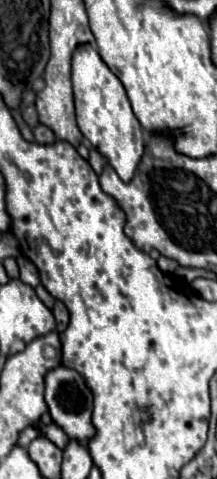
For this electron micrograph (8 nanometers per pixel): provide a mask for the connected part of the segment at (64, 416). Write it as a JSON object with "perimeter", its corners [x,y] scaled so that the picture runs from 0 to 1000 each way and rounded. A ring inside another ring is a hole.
{"perimeter":[[[276,762],[212,783],[212,825],[203,829],[212,829],[221,854],[230,854],[240,879],[267,883],[304,900],[313,912],[359,916],[378,929],[396,929],[406,916],[433,908],[433,896],[424,896],[424,879],[415,879],[415,871],[424,871],[424,820],[396,808],[387,791],[341,770]]]}

